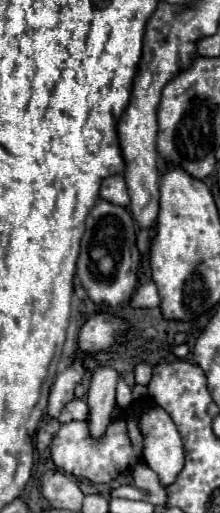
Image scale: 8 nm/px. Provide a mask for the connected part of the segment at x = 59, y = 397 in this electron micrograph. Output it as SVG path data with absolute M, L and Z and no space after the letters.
M80 361L72 363L72 367L68 367L64 373L60 373L50 389L50 397L48 397L48 417L50 419L58 419L62 407L66 403L70 403L74 399L74 387L78 385L78 381L84 375L84 367Z

